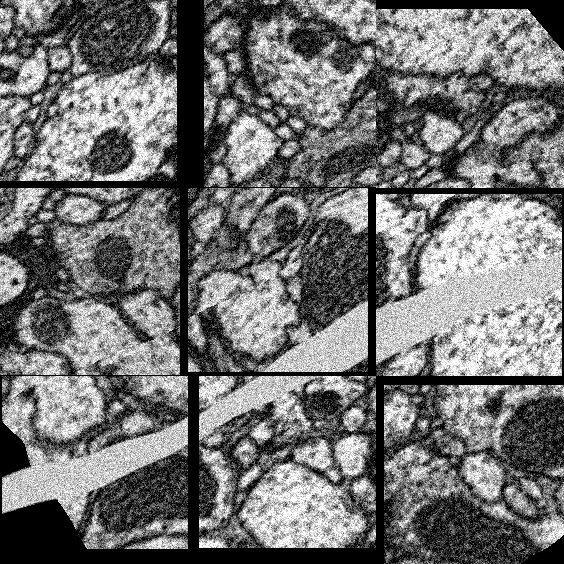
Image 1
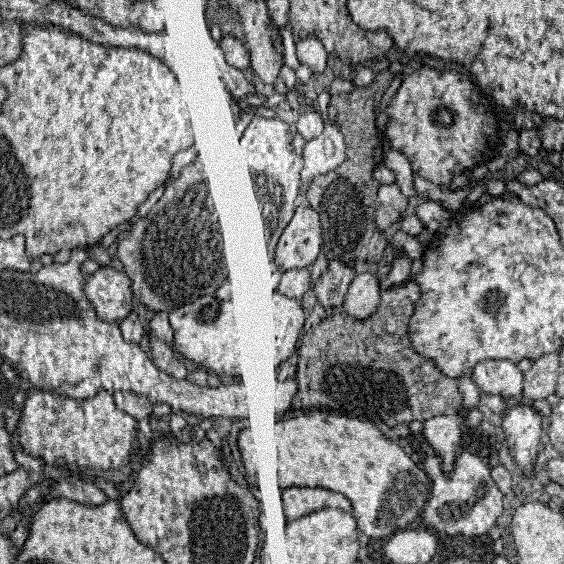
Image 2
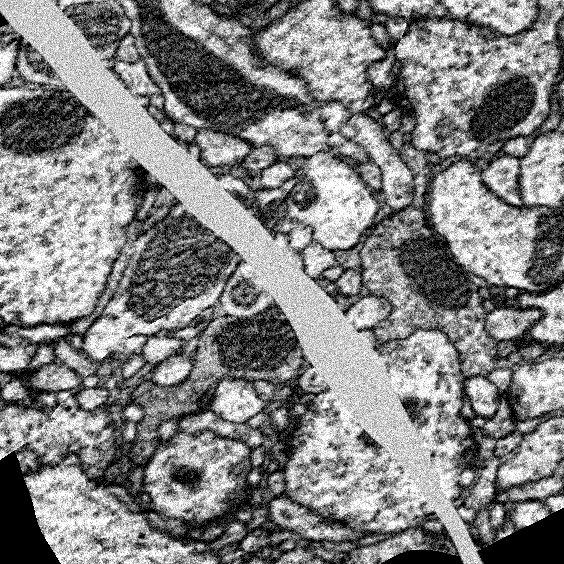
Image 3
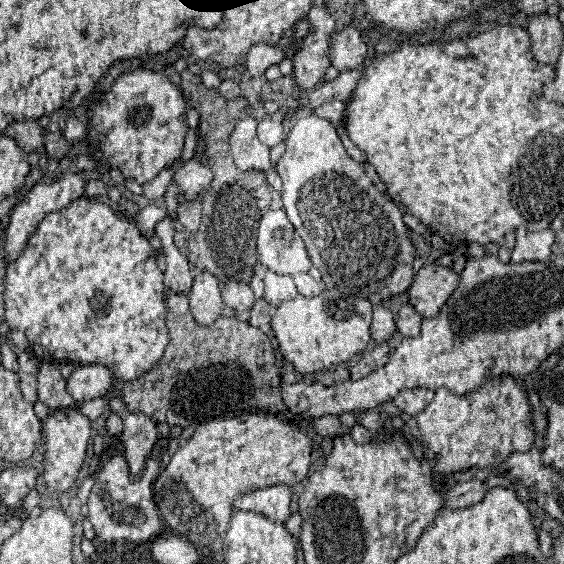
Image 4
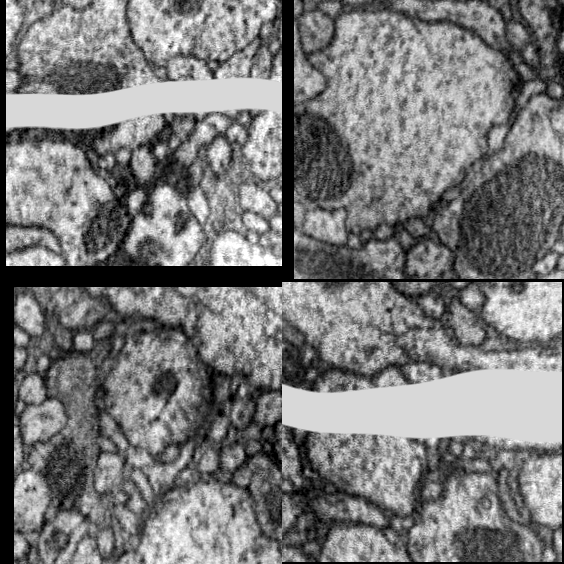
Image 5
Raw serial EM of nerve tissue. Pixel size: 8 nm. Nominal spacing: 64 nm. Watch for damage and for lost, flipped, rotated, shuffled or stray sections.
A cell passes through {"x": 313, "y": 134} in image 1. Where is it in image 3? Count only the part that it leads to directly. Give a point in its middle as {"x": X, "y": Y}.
{"x": 272, "y": 345}

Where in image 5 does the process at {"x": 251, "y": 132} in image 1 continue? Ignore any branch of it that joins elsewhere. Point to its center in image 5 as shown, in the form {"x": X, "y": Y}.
{"x": 136, "y": 504}

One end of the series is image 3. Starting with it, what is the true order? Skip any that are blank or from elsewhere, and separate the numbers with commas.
3, 4, 2, 5, 1

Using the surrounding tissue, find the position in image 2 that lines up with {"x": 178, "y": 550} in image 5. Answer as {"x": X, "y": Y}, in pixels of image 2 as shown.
{"x": 472, "y": 273}

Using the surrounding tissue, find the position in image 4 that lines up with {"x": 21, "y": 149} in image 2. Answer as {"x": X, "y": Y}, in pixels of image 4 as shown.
{"x": 519, "y": 145}

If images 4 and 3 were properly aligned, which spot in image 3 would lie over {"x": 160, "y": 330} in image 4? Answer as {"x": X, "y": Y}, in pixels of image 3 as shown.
{"x": 410, "y": 342}

